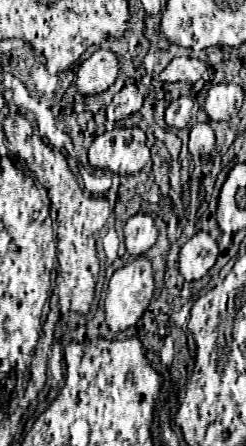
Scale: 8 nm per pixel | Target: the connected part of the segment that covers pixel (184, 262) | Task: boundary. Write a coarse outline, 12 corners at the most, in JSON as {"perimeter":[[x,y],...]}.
{"perimeter":[[197,232],[179,252],[187,282],[203,278],[219,256],[217,242]]}

